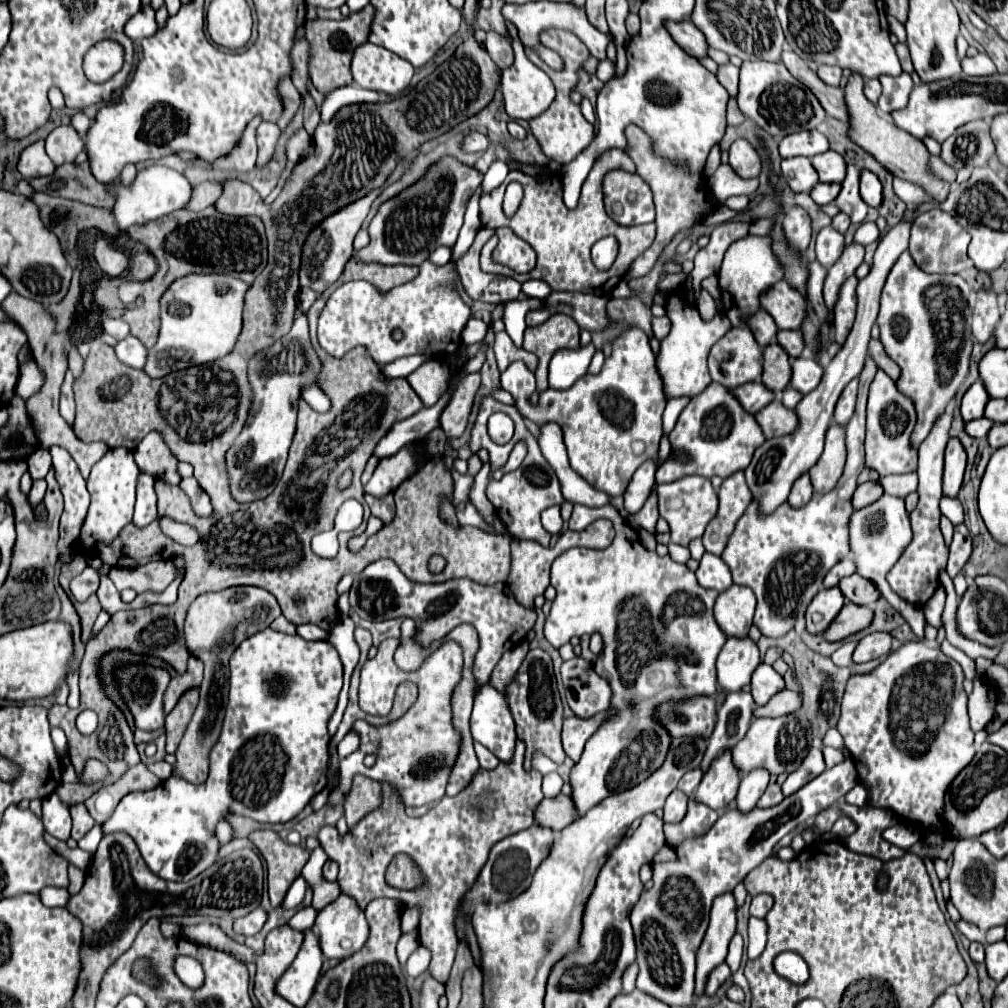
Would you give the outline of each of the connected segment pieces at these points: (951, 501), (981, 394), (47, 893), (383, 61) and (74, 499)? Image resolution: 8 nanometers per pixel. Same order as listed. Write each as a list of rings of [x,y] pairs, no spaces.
[[[944,496],[940,502],[940,512],[952,522],[952,524],[960,524],[964,520],[964,512],[962,512],[962,504],[956,498],[948,498]]]
[[[980,380],[974,382],[974,384],[968,388],[968,392],[964,394],[964,398],[962,398],[960,412],[962,412],[964,422],[976,420],[976,418],[984,418],[984,410],[986,410],[988,400],[990,400],[990,396],[988,396],[984,384],[982,384]]]
[[[46,888],[40,892],[40,898],[46,906],[66,906],[70,900],[70,892],[66,888]]]
[[[366,42],[354,50],[352,76],[360,88],[398,96],[410,84],[414,66],[398,54]]]
[[[50,446],[48,450],[52,454],[52,464],[56,468],[56,480],[64,494],[64,512],[60,518],[58,550],[60,550],[60,556],[68,562],[72,558],[70,552],[78,542],[80,528],[88,512],[90,494],[86,490],[86,480],[80,476],[72,456],[60,446]]]

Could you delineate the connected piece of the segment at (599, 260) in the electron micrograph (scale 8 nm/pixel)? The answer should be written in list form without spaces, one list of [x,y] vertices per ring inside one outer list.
[[[614,236],[602,238],[592,246],[592,260],[600,270],[608,270],[618,254],[618,242]]]

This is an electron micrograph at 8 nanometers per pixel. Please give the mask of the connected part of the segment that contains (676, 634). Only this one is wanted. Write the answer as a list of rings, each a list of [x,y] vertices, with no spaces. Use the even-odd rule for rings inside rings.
[[[574,504],[570,530],[584,530],[588,524],[592,524],[598,518],[614,520],[614,530],[616,530],[614,542],[604,550],[570,548],[562,556],[558,556],[558,560],[554,560],[552,586],[556,588],[558,594],[556,594],[556,600],[552,602],[552,610],[544,624],[544,636],[554,648],[564,646],[570,641],[571,636],[580,637],[584,634],[592,635],[592,632],[600,632],[604,638],[604,650],[598,656],[593,668],[596,674],[602,674],[602,678],[608,680],[612,688],[610,710],[614,710],[614,714],[602,722],[596,734],[592,734],[592,738],[586,742],[582,758],[576,762],[576,766],[570,772],[572,798],[576,802],[576,810],[580,816],[584,816],[590,808],[594,808],[606,796],[638,786],[664,764],[666,754],[670,750],[672,736],[654,718],[658,706],[662,706],[664,702],[678,702],[694,696],[714,696],[716,694],[716,658],[726,642],[726,636],[718,628],[712,612],[718,592],[698,586],[696,574],[690,572],[686,564],[678,564],[670,556],[658,556],[656,552],[646,550],[638,540],[638,532],[616,512],[614,506],[606,504],[602,508],[586,508],[582,504]],[[642,732],[650,732],[654,736],[658,734],[658,744],[642,744],[644,742]]]

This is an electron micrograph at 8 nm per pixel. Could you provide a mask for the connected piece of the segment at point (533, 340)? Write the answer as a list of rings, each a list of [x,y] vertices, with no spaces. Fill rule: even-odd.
[[[563,313],[552,314],[544,324],[536,328],[526,328],[524,350],[538,356],[536,368],[536,396],[548,390],[546,374],[548,362],[558,348],[578,348],[580,346],[580,326],[574,318]]]

